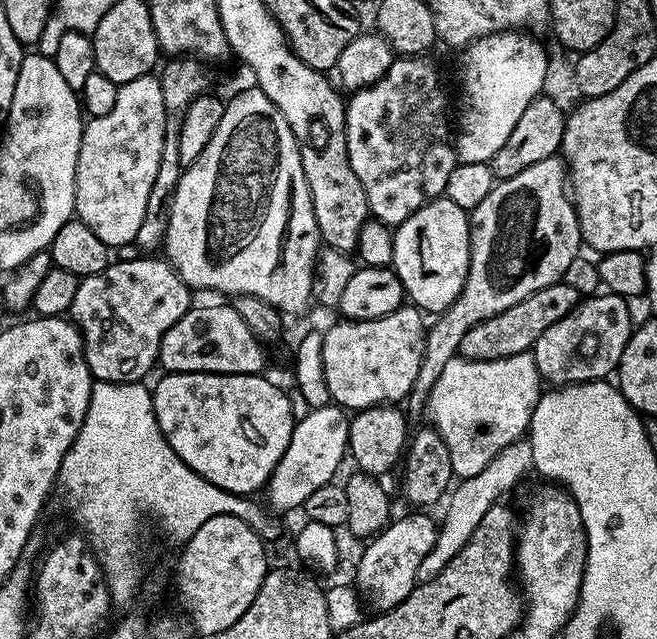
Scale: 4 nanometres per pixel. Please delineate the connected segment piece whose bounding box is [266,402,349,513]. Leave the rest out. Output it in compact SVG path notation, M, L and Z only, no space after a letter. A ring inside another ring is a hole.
M330 402L312 410L293 427L290 446L286 446L286 454L282 454L278 466L274 466L272 477L266 485L267 503L277 513L288 512L291 508L299 509L314 490L337 479L336 471L349 455L348 422L345 409Z

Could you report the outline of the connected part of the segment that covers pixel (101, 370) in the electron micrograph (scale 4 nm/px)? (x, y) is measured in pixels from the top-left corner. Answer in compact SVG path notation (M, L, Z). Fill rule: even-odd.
M140 254L137 255L137 260L120 260L117 262L109 263L106 270L102 270L98 274L90 274L89 276L81 279L78 286L78 294L74 294L74 302L68 307L67 315L70 317L73 324L80 332L80 337L84 343L84 353L86 354L86 366L90 370L93 381L105 380L106 382L118 382L119 384L134 384L145 379L144 375L153 367L157 367L160 359L160 347L162 346L162 338L166 334L166 330L170 330L170 326L174 326L174 322L178 322L178 318L182 318L182 314L186 314L189 308L193 307L194 296L193 289L188 287L186 281L179 276L172 268L172 265L168 263L167 259L159 258L152 254Z

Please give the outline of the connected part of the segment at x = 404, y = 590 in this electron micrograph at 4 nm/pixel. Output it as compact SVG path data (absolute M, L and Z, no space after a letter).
M412 510L409 516L397 515L376 536L367 541L360 565L356 568L355 587L376 607L377 613L388 612L402 602L416 587L416 571L435 544L438 524L424 510Z

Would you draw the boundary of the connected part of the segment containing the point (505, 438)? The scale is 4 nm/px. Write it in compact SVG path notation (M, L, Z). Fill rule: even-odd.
M531 352L494 360L468 360L461 356L448 360L428 395L425 413L446 442L453 475L461 480L480 473L502 448L521 439L527 433L529 419L541 395L540 371Z

